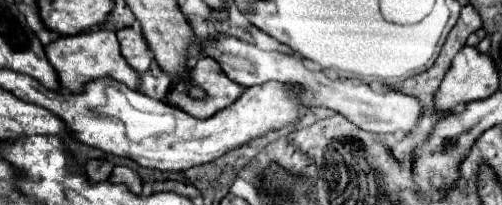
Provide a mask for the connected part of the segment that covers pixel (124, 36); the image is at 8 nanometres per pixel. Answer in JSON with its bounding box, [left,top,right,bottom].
[117,26,151,72]

